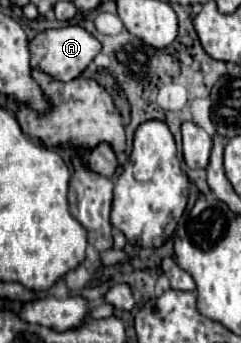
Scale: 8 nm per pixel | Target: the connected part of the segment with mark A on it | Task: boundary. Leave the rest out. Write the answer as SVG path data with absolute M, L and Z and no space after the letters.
M65 26L65 28L57 28L57 30L45 30L29 42L31 68L45 72L59 82L69 82L69 80L77 78L89 66L89 62L95 58L95 54L99 54L99 50L101 50L99 40L93 38L81 26Z

